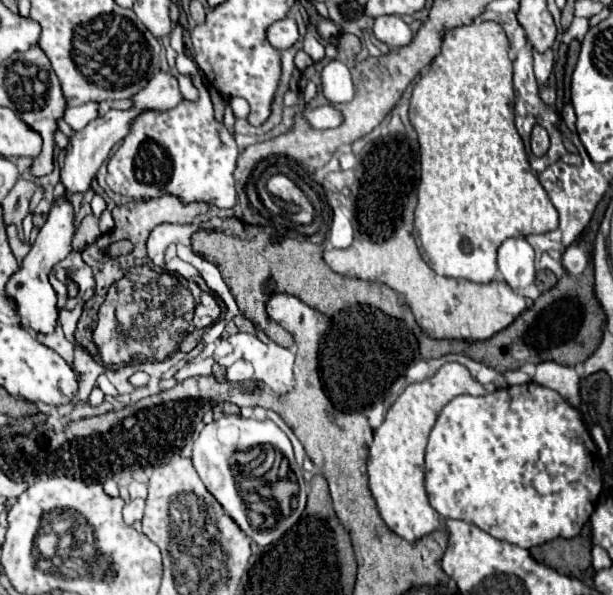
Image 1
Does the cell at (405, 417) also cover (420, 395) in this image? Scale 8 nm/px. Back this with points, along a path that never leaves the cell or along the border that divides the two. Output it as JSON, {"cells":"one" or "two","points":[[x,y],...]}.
{"cells":"one","points":[[412,417],[420,406]]}

